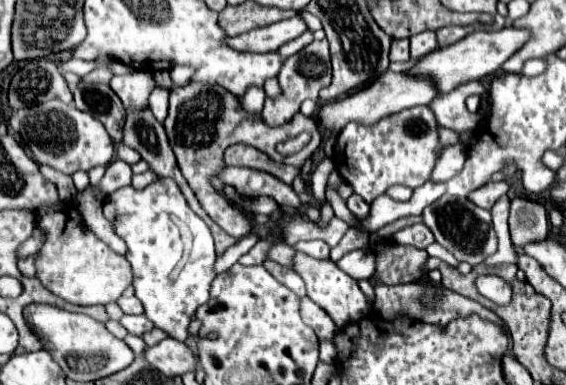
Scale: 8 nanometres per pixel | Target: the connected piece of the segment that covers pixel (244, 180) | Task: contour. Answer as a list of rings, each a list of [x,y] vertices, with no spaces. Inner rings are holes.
[[[226,167],[220,173],[220,179],[234,187],[236,193],[242,199],[256,199],[262,195],[272,197],[278,205],[292,205],[296,209],[302,209],[304,203],[296,195],[296,191],[288,185],[282,185],[276,177],[270,177],[268,173],[258,173],[256,169],[242,169],[242,167]]]

